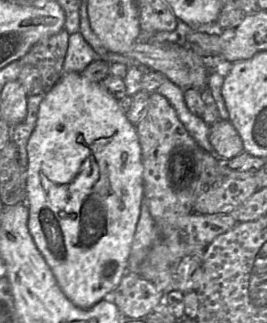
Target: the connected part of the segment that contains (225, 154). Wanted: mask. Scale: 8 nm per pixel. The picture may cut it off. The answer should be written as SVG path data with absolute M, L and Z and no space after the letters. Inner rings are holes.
M220 119L210 126L209 141L221 159L231 159L244 152L240 135L227 120Z

